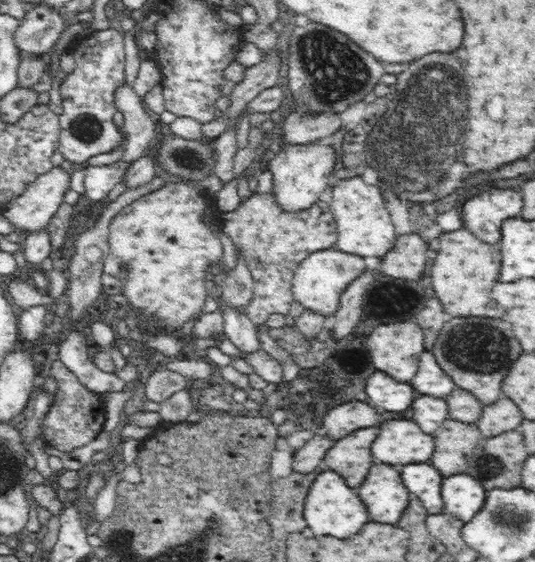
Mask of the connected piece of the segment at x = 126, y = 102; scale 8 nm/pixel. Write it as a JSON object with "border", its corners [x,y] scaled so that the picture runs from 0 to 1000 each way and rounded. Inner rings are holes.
{"border":[[[236,146],[217,160],[215,185],[217,196],[232,206],[230,231],[236,235],[226,285],[245,294],[279,270],[277,260],[292,246],[292,222],[267,194],[273,185]]]}

